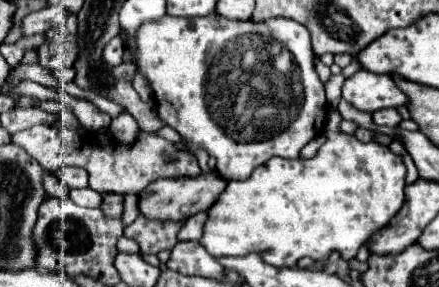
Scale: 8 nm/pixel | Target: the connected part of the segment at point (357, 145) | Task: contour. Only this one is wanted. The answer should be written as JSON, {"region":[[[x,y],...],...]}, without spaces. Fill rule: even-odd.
{"region":[[[337,108],[327,112],[327,140],[313,158],[271,158],[255,168],[247,180],[227,180],[227,188],[217,198],[213,208],[209,208],[209,220],[205,222],[205,232],[201,238],[201,244],[213,258],[263,252],[265,260],[273,266],[295,266],[303,256],[327,260],[331,252],[339,252],[345,260],[351,260],[357,256],[361,244],[371,238],[371,234],[389,224],[405,200],[405,164],[401,156],[391,152],[391,148],[379,142],[363,144],[355,136],[341,132],[341,120],[343,118]]]}

